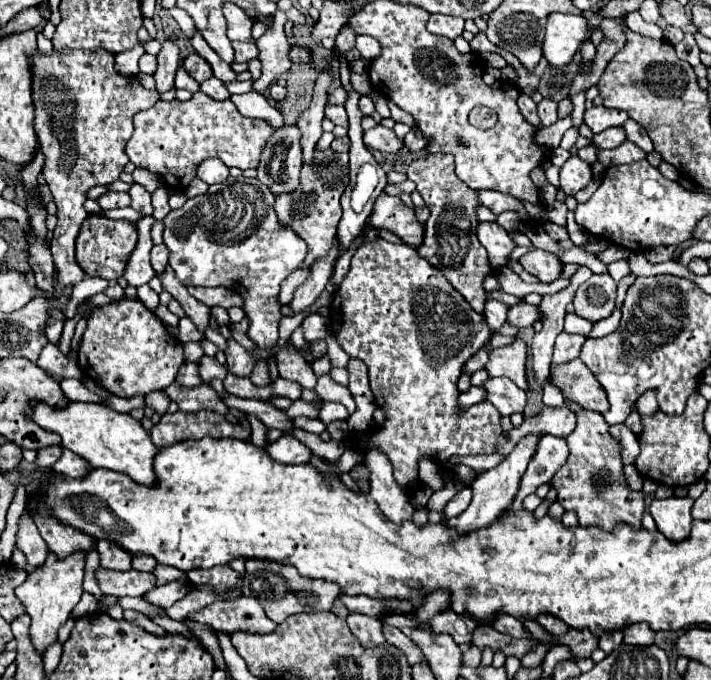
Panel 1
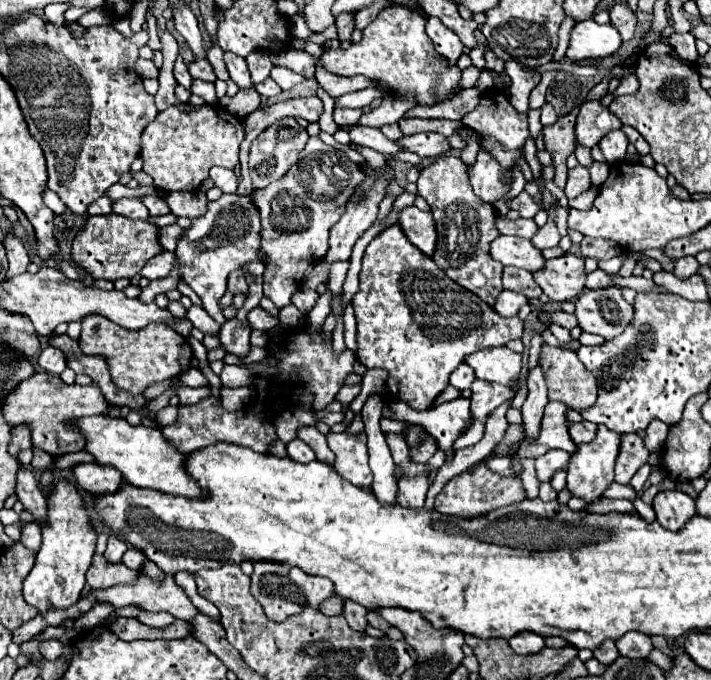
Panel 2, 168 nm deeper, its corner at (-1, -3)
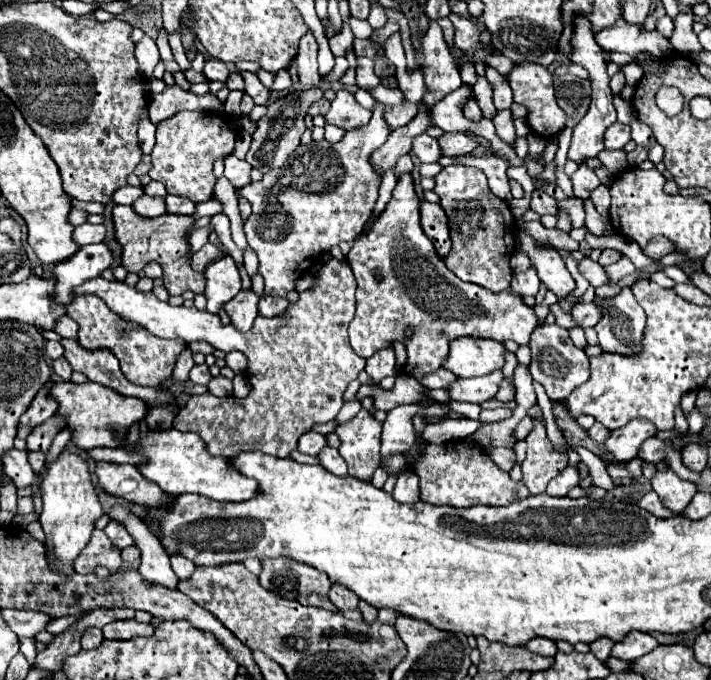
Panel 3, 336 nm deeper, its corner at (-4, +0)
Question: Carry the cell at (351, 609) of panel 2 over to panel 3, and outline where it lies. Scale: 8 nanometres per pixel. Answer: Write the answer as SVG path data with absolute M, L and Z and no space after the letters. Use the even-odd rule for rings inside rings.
M333 585L329 591L329 599L337 605L339 611L357 609L357 605L359 605L359 597L355 597L355 593L343 585Z

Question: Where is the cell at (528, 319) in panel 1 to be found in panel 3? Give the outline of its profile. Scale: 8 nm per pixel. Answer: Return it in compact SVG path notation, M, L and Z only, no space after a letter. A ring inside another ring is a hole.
M577 303L571 309L571 315L573 315L573 321L579 327L583 327L583 329L593 327L599 321L599 317L601 317L601 313L599 313L599 309L597 309L595 303Z

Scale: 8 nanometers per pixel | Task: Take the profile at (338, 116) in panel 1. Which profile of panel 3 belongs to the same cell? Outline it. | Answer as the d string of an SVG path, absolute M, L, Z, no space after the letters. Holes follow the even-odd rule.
M425 133L415 137L415 143L411 145L411 153L417 155L419 161L423 161L423 163L435 163L441 157L437 141Z

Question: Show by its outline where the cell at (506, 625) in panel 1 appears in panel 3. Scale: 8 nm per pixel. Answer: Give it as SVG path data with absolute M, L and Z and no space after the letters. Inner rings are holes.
M537 637L537 639L531 639L525 643L525 647L531 651L531 653L537 653L537 655L547 655L547 657L553 657L557 653L557 647L555 647L555 641L551 639L543 639L543 637Z

